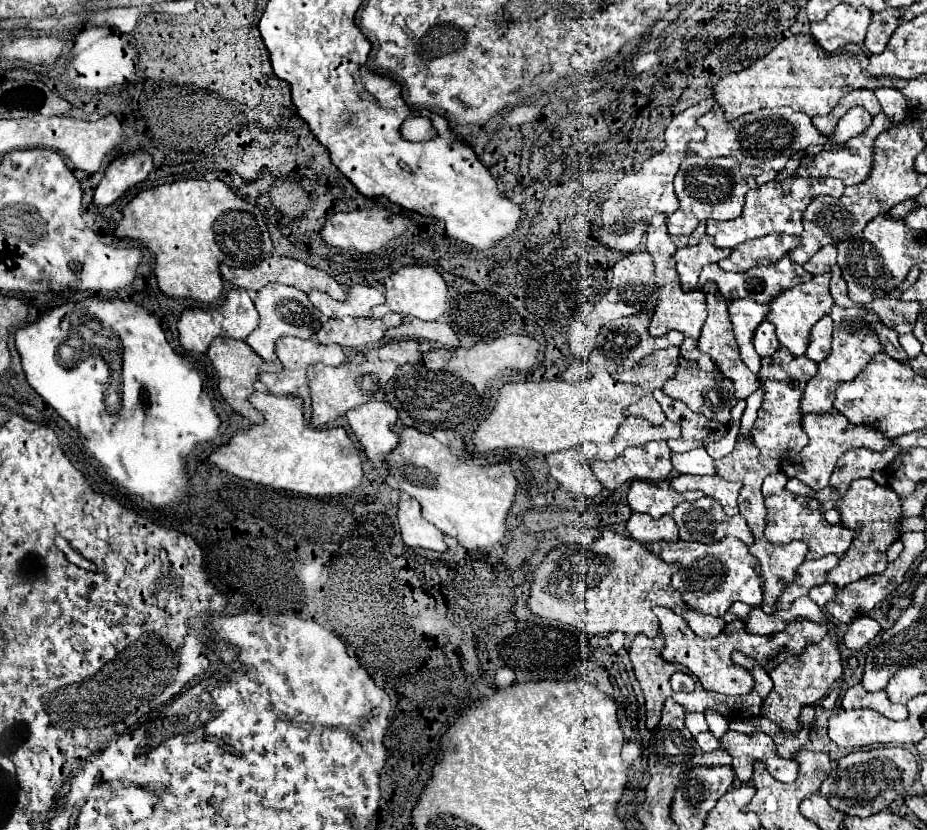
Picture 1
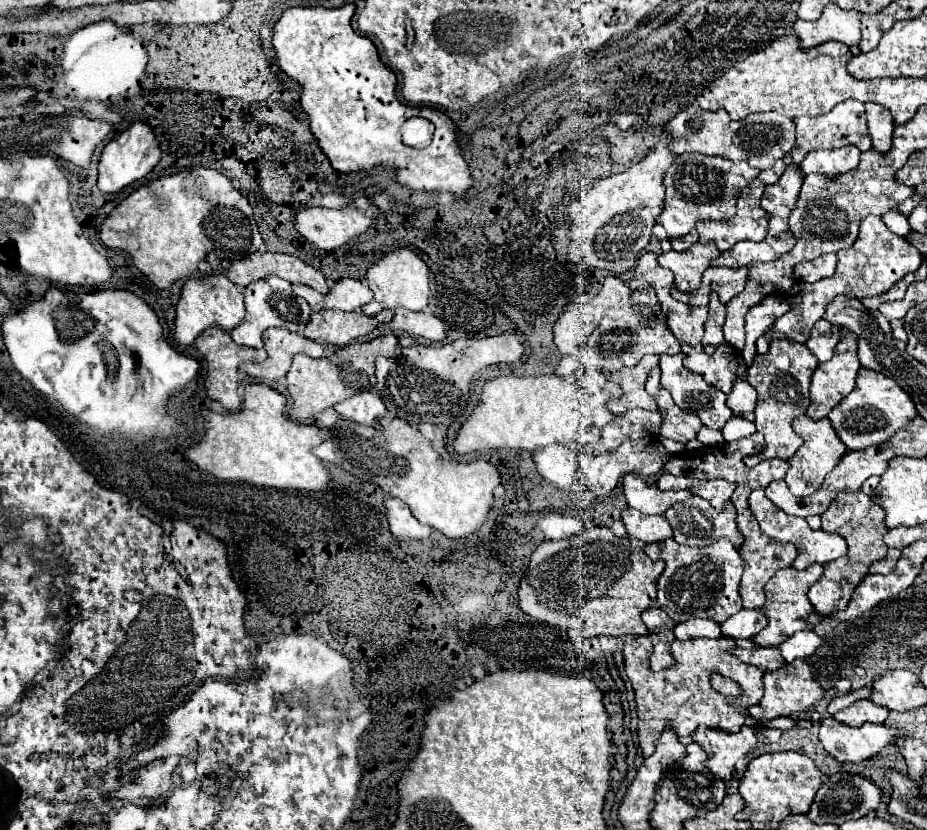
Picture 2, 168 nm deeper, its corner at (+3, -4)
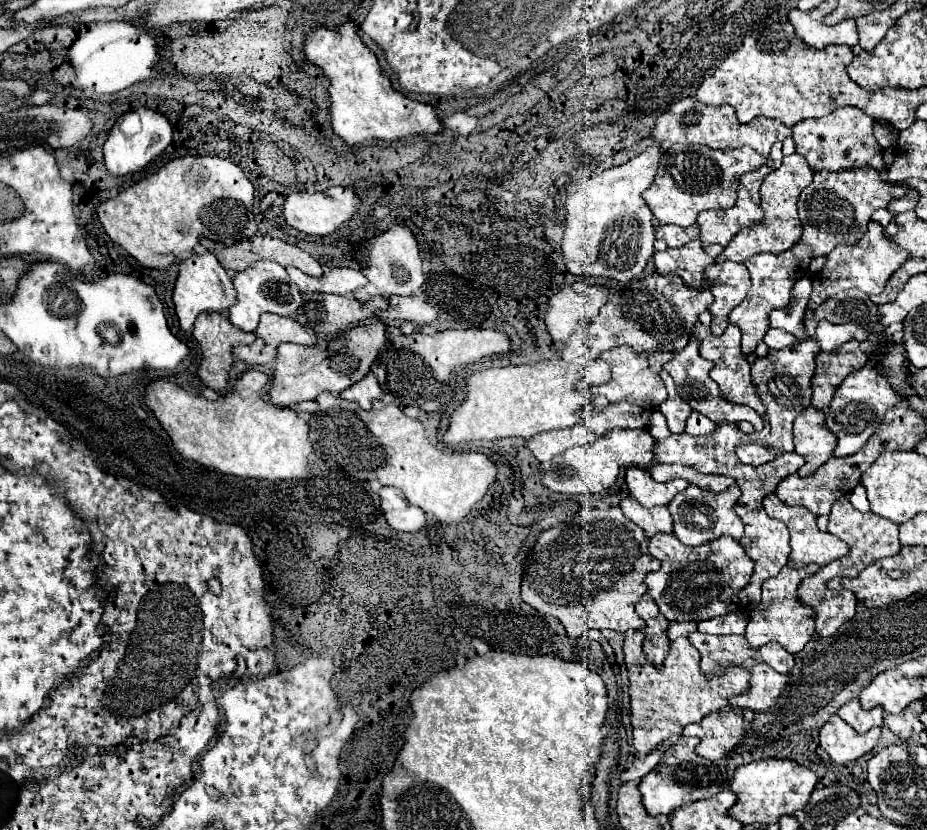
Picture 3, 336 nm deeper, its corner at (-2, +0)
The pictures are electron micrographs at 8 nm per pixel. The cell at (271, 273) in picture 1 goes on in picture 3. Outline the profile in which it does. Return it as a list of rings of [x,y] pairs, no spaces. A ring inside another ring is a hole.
[[[255,236],[251,240],[245,240],[243,244],[233,244],[233,246],[223,246],[207,238],[203,238],[201,244],[217,256],[217,260],[225,270],[233,270],[233,272],[243,272],[257,260],[271,260],[281,266],[295,266],[312,277],[320,277],[323,274],[322,266],[307,252],[269,236],[265,238]]]

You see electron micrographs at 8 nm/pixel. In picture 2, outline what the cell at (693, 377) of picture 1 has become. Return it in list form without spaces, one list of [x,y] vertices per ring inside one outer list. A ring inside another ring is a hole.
[[[662,354],[662,356],[660,356],[660,370],[662,370],[662,378],[660,378],[662,388],[670,390],[674,402],[676,402],[682,410],[686,410],[686,412],[690,412],[690,414],[696,414],[696,416],[702,420],[704,426],[714,428],[714,430],[722,430],[724,424],[734,416],[734,412],[726,406],[726,396],[724,396],[720,390],[716,390],[714,386],[706,384],[706,380],[704,380],[700,374],[688,370],[688,368],[682,364],[680,354],[676,354],[676,356]]]

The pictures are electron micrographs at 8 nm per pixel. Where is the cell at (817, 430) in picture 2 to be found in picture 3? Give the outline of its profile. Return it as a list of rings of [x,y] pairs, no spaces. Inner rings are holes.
[[[813,406],[805,408],[793,422],[795,436],[795,452],[805,456],[803,468],[799,468],[799,476],[807,478],[817,472],[831,456],[837,446],[837,436],[827,428],[825,414]]]

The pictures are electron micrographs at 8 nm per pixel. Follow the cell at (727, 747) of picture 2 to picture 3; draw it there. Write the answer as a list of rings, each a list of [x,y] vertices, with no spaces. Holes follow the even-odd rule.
[[[739,708],[723,710],[719,714],[705,716],[697,724],[689,724],[683,730],[683,736],[701,738],[695,752],[701,758],[717,762],[717,760],[725,758],[731,750],[735,750],[747,738],[747,730],[745,730],[743,720],[745,718]]]

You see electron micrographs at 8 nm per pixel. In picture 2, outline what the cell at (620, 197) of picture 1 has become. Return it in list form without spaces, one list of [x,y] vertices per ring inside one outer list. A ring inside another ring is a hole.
[[[662,134],[656,148],[650,150],[648,156],[644,156],[640,162],[620,172],[618,176],[596,180],[590,190],[584,190],[583,196],[568,206],[572,262],[608,270],[614,276],[622,276],[636,266],[638,256],[650,242],[656,216],[662,212],[662,178],[664,170],[674,160],[674,154],[668,150],[670,140],[672,138],[668,134]]]

